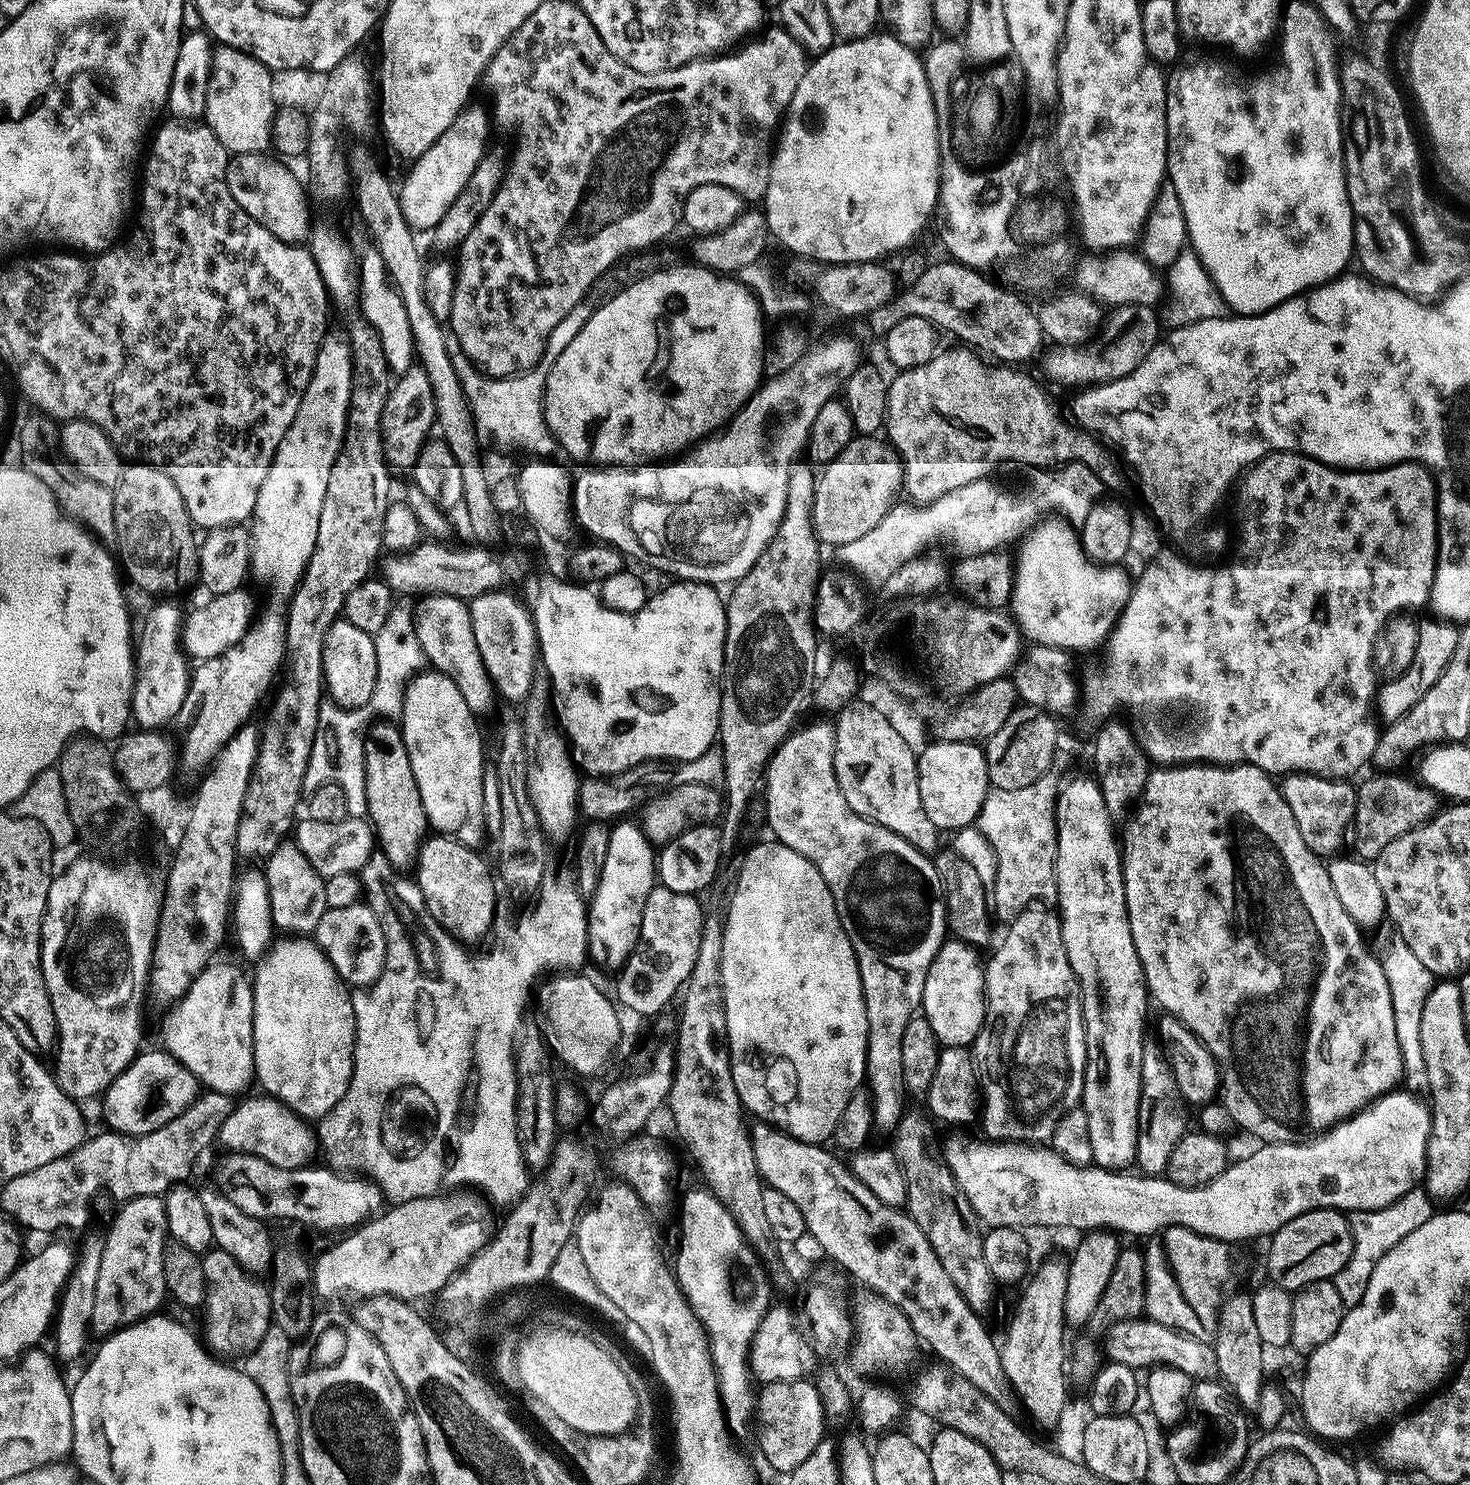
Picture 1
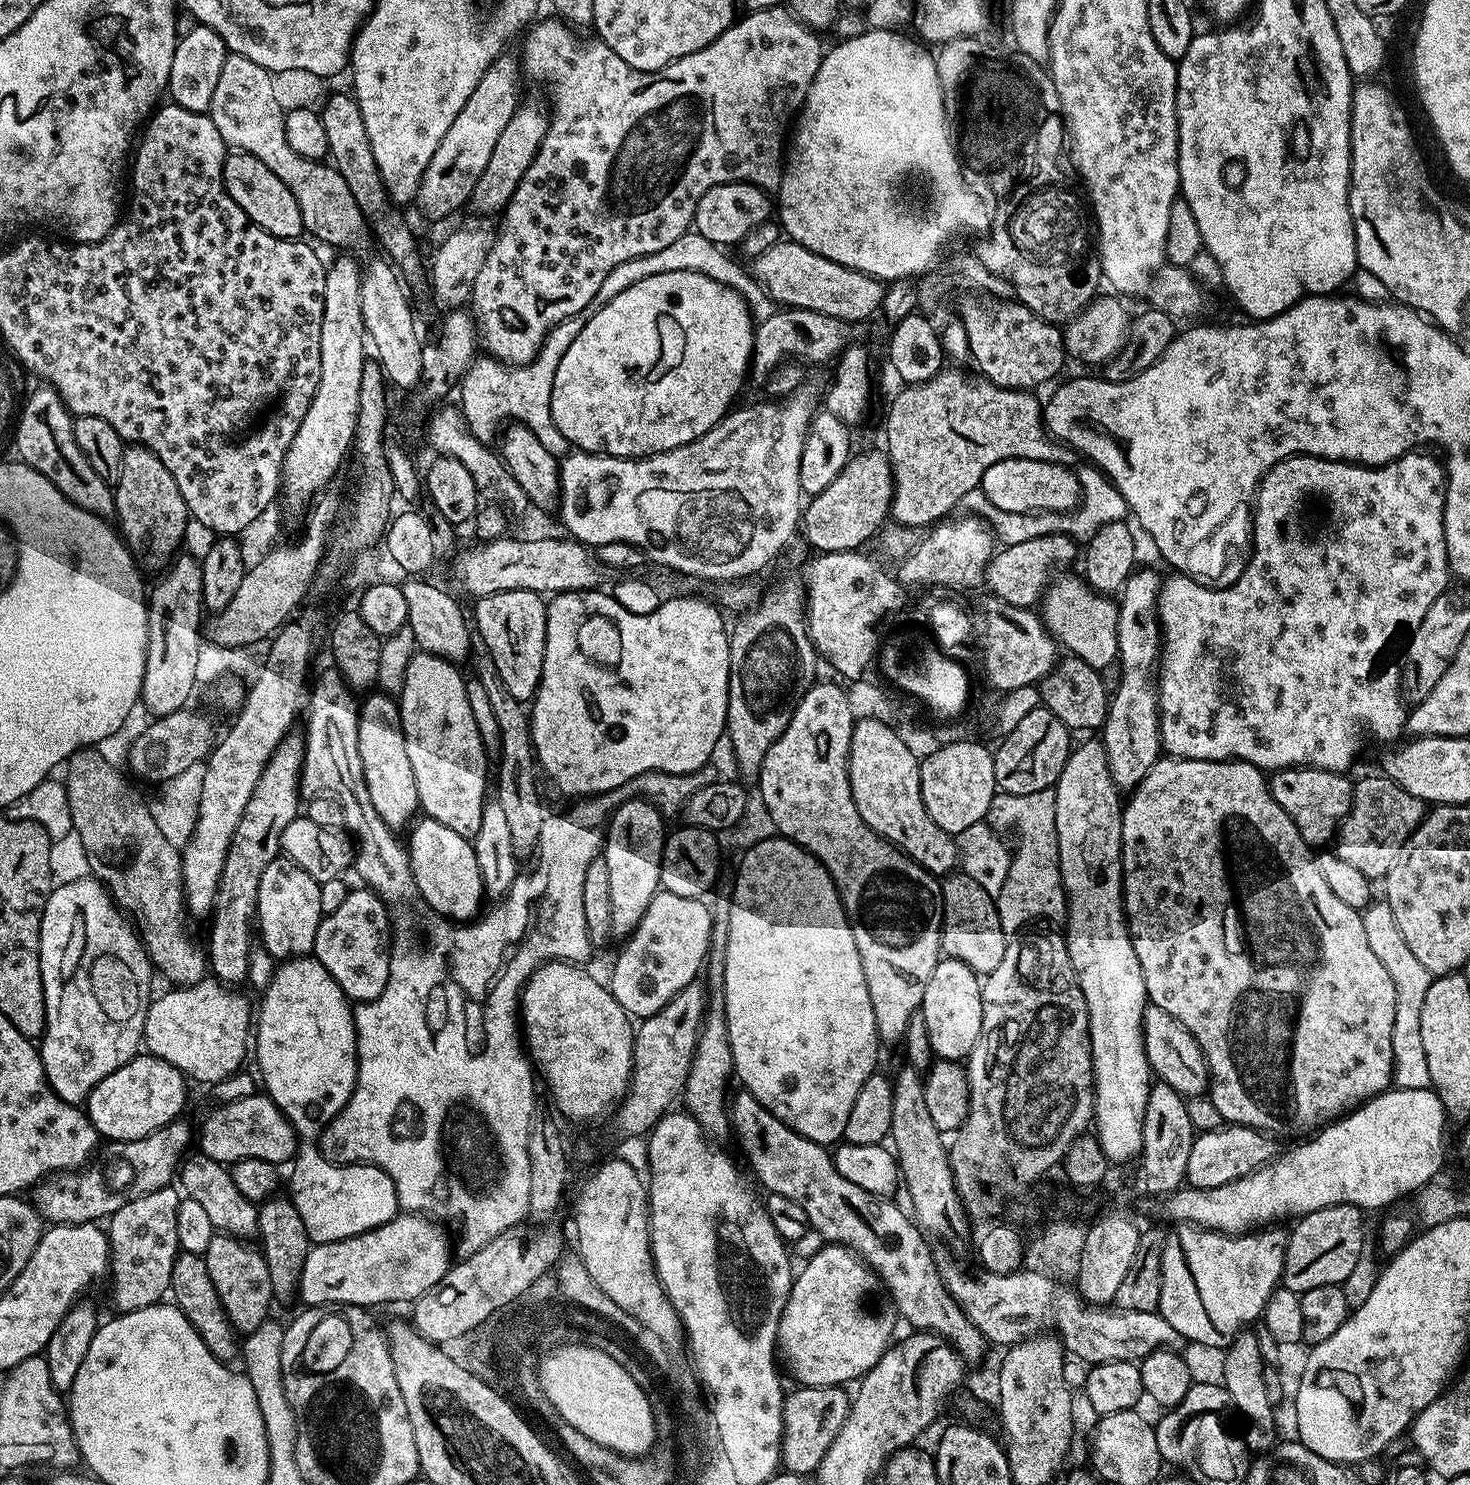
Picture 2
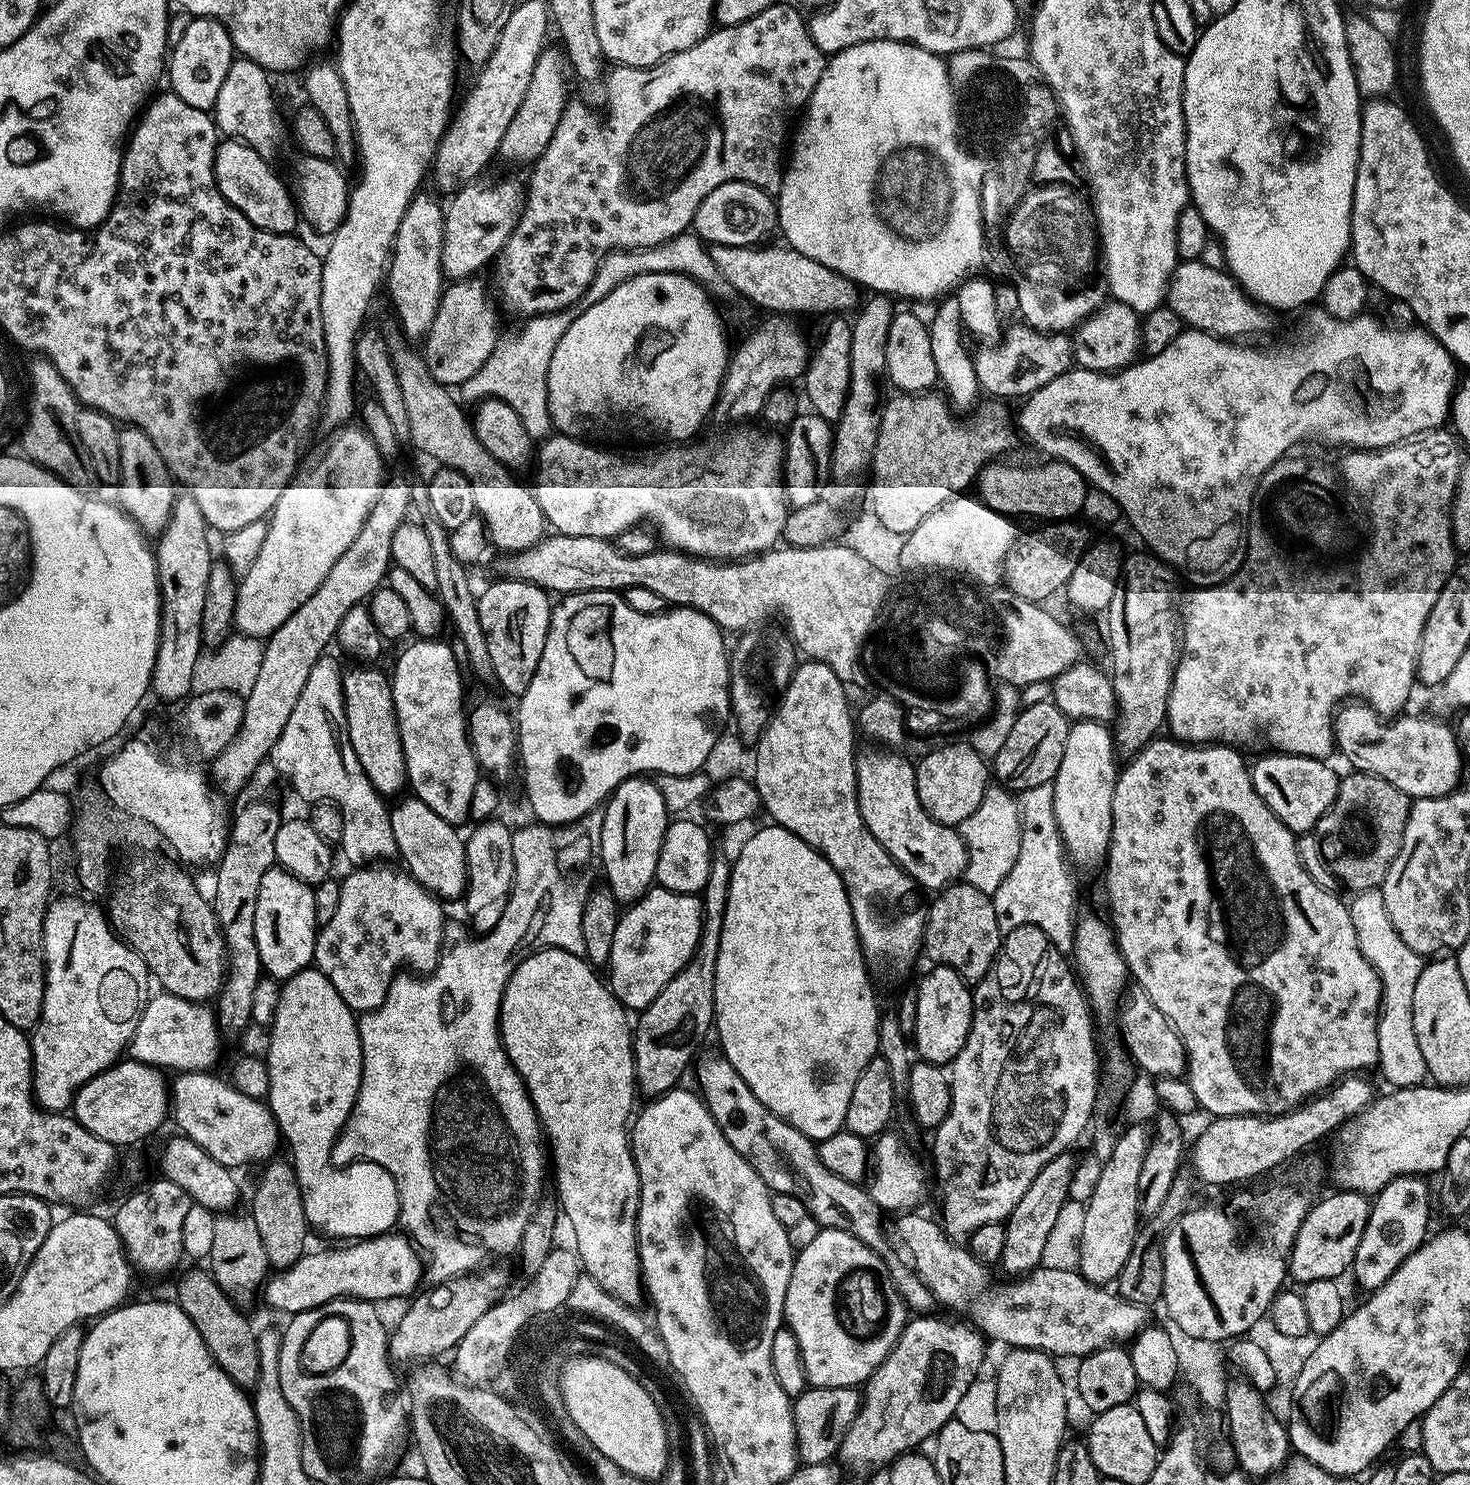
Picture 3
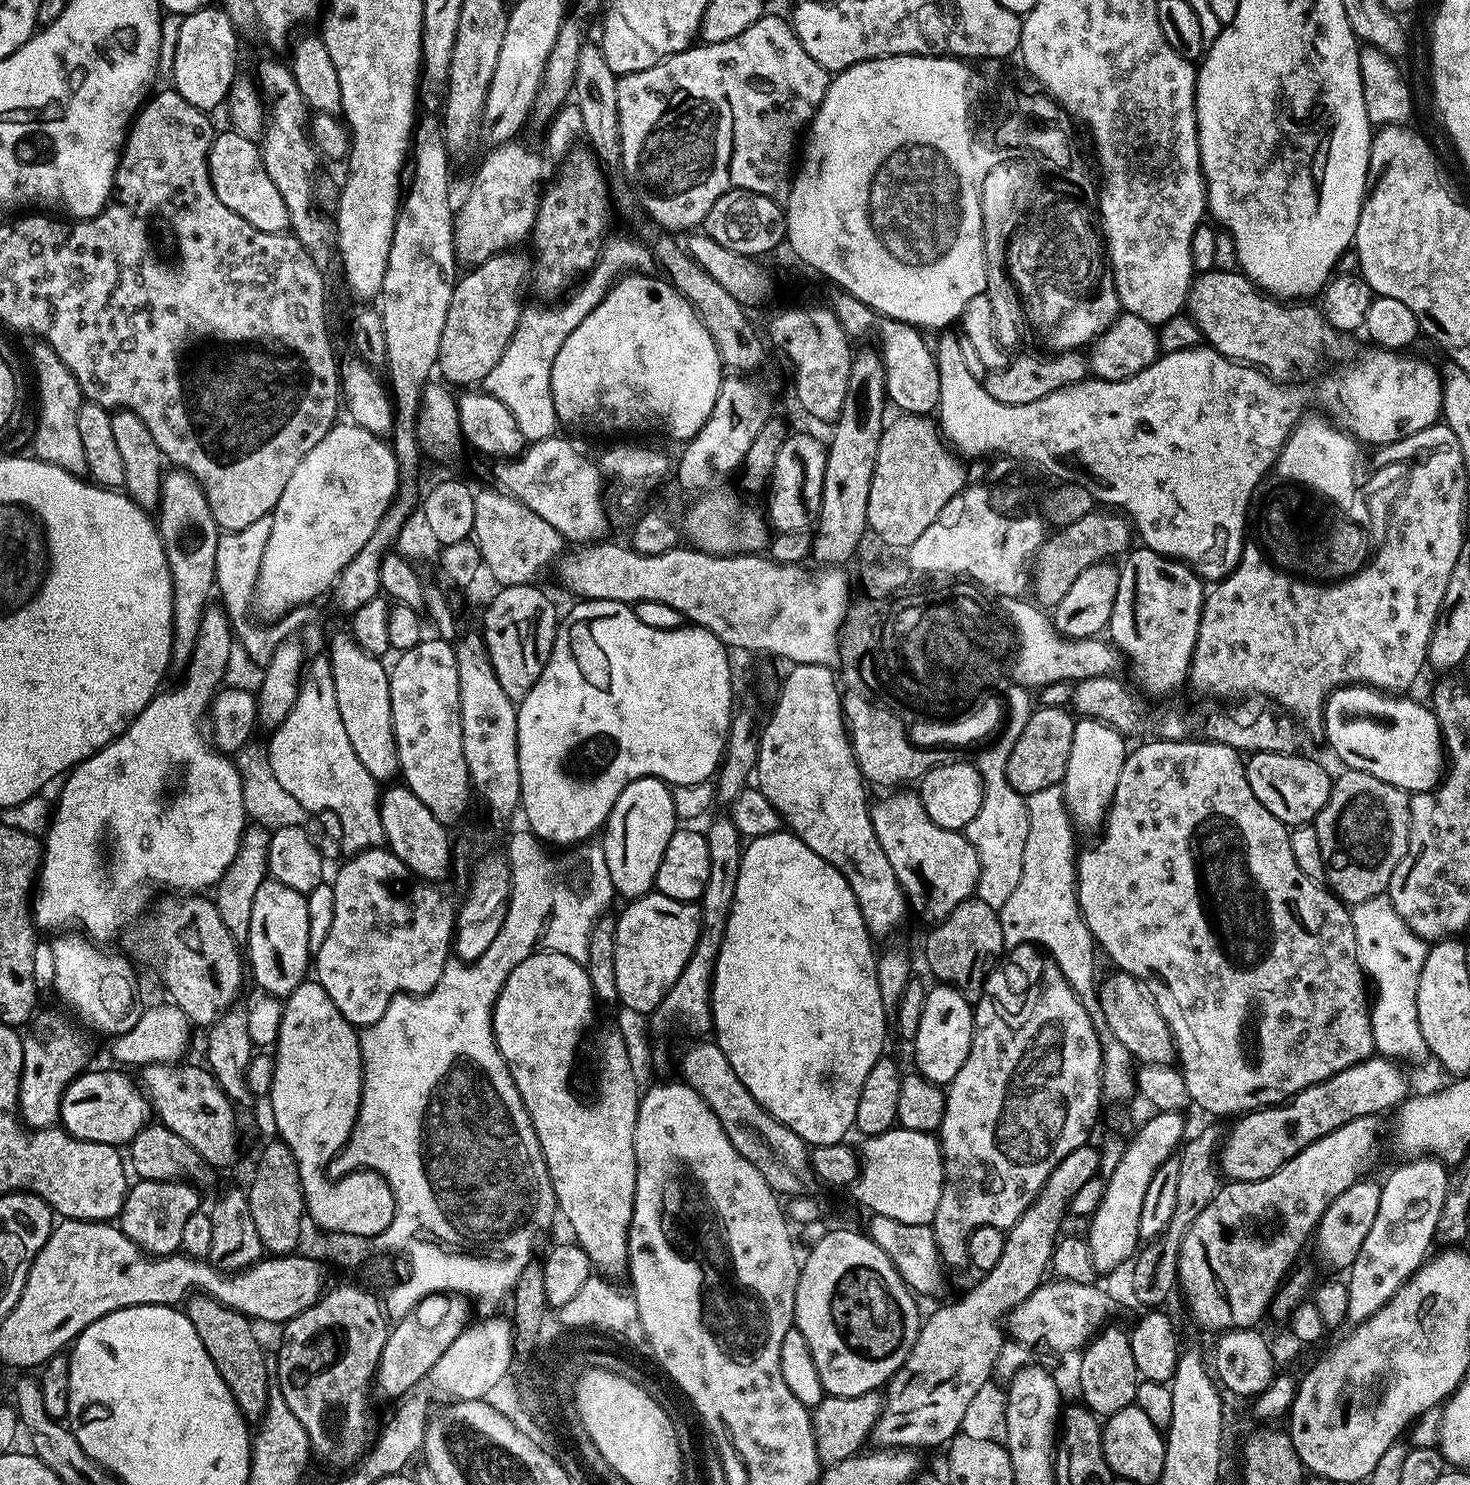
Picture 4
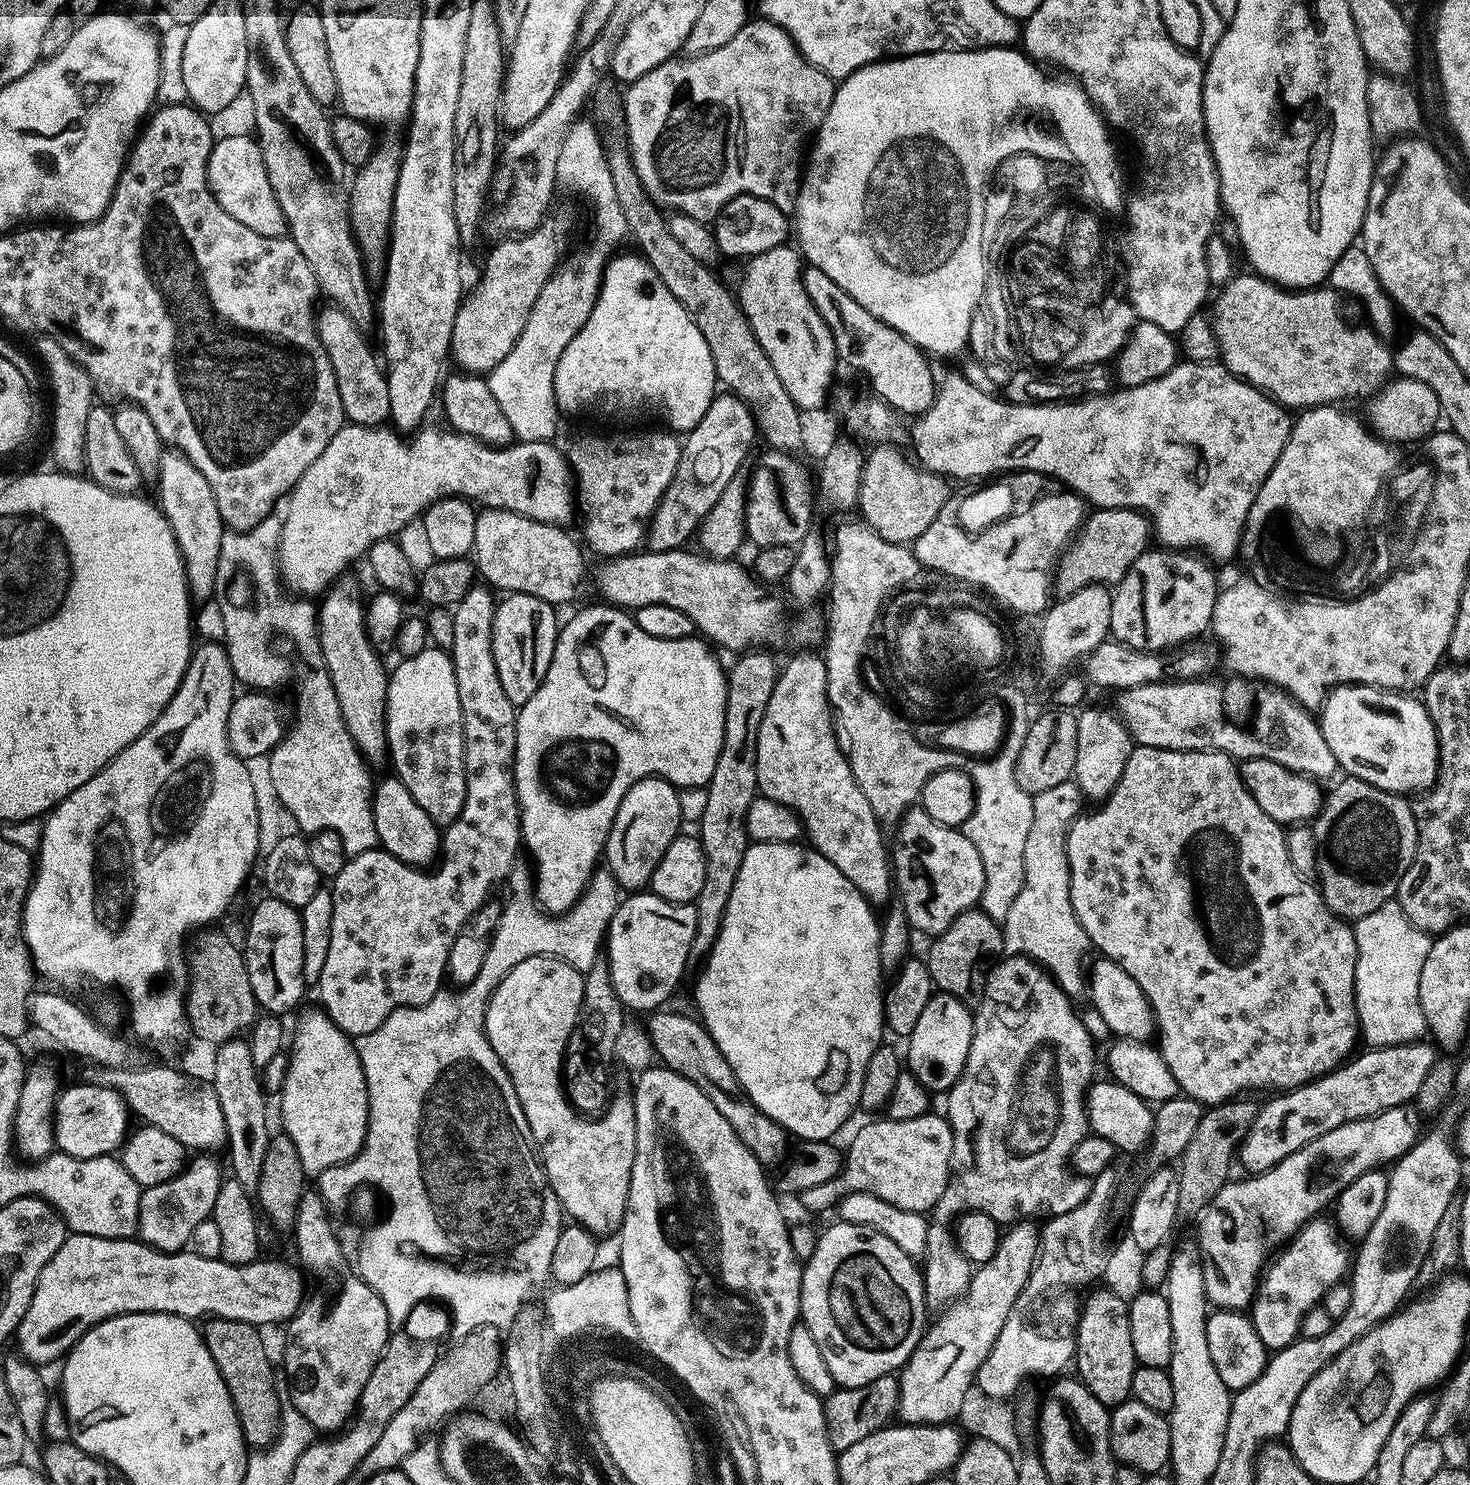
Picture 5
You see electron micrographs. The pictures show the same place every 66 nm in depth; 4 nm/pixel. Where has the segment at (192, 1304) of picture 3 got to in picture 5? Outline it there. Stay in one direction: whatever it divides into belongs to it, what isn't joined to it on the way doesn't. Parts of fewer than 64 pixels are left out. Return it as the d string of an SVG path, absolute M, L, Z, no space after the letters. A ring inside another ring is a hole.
M212 1318L202 1331L202 1344L208 1358L216 1364L216 1374L222 1378L224 1390L232 1399L232 1411L238 1418L244 1442L252 1450L264 1450L276 1439L276 1430L280 1427L281 1393L276 1393L276 1376L272 1373L272 1364L268 1361L268 1352L264 1349L264 1340L259 1336L257 1325Z

